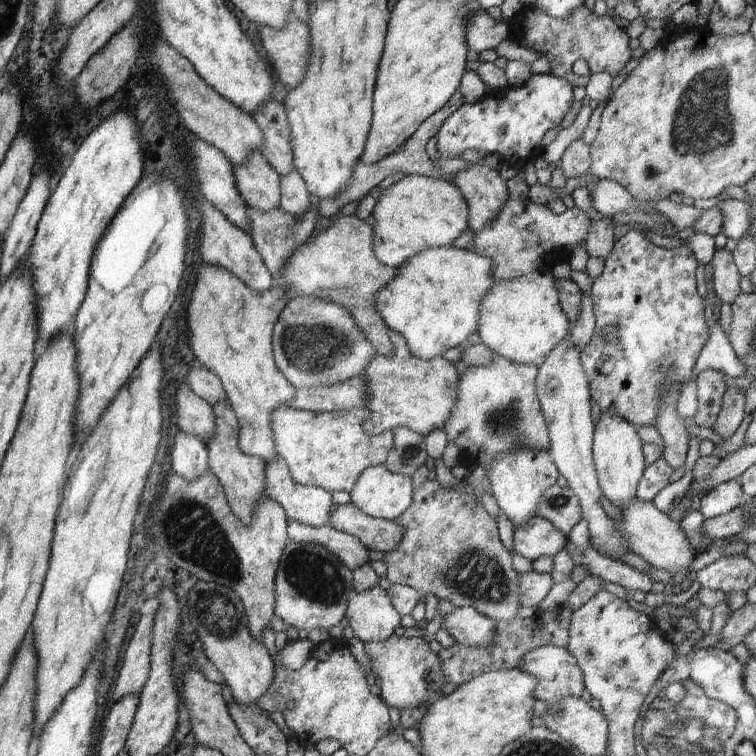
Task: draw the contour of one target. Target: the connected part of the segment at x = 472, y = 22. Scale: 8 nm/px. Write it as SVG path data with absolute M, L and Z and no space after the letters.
M486 10L471 14L465 24L465 39L470 50L477 53L496 46L505 39L511 39L510 24L506 20L495 20Z

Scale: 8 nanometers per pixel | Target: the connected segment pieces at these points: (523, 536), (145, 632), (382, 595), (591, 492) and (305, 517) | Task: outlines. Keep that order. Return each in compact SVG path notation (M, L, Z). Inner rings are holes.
M536 515L513 529L513 550L526 560L536 560L540 555L553 557L563 549L568 540L549 520Z
M153 615L142 617L133 638L126 646L122 668L118 672L112 700L119 701L126 695L139 695L148 680L151 669L151 646L153 640Z
M378 585L354 592L344 617L355 636L364 643L383 641L402 631L402 616L390 603L387 592Z
M570 334L563 338L539 366L536 379L536 394L549 432L549 457L556 465L559 474L566 478L569 487L578 496L582 516L588 521L590 537L594 538L594 547L604 556L632 552L625 539L618 536L613 520L606 515L598 501L603 494L599 485L594 459L593 434L595 425L590 407L591 392L581 363L579 350L571 343Z
M280 459L268 461L265 464L265 496L275 500L285 510L288 520L298 521L311 527L321 527L329 524L329 512L332 506L332 496L319 486L301 485L292 480L290 471Z

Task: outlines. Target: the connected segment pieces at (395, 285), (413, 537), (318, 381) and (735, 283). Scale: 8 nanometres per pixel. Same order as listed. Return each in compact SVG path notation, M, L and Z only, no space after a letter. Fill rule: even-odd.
M446 245L420 251L396 270L394 278L375 294L375 309L389 329L405 338L409 351L415 357L428 360L442 355L451 347L466 344L468 336L477 332L481 298L491 289L494 280L491 258Z
M466 477L460 480L457 488L442 485L437 479L428 478L425 482L414 486L412 493L412 500L410 506L400 515L394 522L398 523L403 529L401 543L393 551L387 552L383 561L386 564L387 572L386 577L390 580L391 584L403 584L414 588L419 592L419 596L436 595L440 600L448 600L454 607L474 607L480 614L486 615L496 621L509 621L518 617L518 573L512 567L512 555L510 551L502 545L498 537L498 527L496 526L496 519L491 516L484 506L476 498L477 493L471 485L468 484Z
M313 295L296 297L286 303L273 328L271 339L273 357L278 370L296 388L326 386L344 382L350 377L361 374L361 370L369 365L373 356L378 355L376 349L355 324L353 316L343 305L325 301Z
M724 247L715 250L710 263L714 269L713 288L716 298L731 305L741 293L739 287L741 276L734 264L732 252L725 250Z

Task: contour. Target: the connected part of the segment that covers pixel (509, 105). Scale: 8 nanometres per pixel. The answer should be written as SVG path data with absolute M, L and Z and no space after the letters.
M550 73L532 75L525 85L510 87L504 94L496 94L496 90L486 98L480 99L474 104L464 103L446 122L440 127L437 139L437 158L455 158L457 154L465 150L478 150L487 154L499 154L503 163L515 166L519 171L533 158L540 156L544 146L542 137L547 130L559 129L563 118L574 102L572 85L564 79Z

